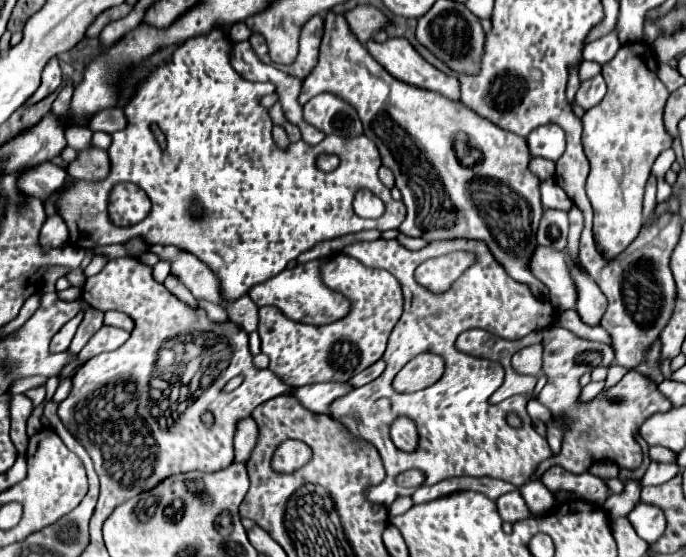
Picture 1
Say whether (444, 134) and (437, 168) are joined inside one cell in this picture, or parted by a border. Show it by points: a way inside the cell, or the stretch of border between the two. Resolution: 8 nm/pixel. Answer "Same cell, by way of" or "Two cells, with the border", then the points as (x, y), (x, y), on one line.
Same cell, by way of (437, 149)

